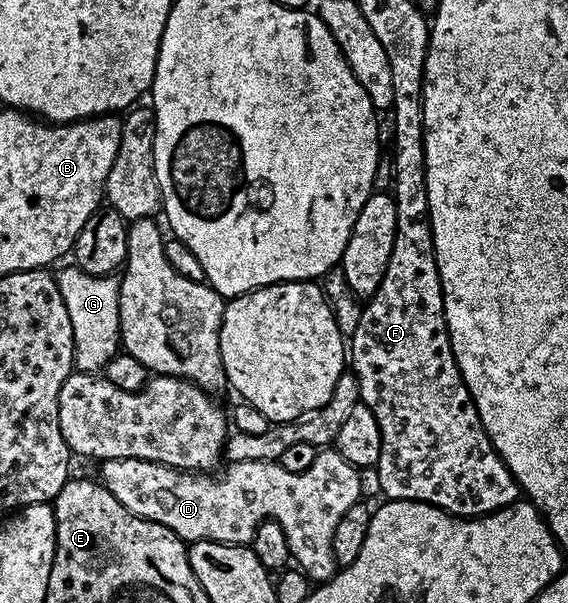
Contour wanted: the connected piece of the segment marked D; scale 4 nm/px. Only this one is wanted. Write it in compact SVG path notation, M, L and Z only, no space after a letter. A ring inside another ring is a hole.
M334 449L317 450L314 457L314 465L310 465L310 469L306 469L302 473L290 473L290 469L282 469L282 465L278 461L271 463L263 463L263 461L242 461L241 463L228 463L223 468L224 475L216 475L220 473L197 473L195 471L180 471L176 467L167 467L161 463L154 461L146 461L145 459L105 459L99 464L100 475L104 487L110 492L123 507L130 509L132 515L137 515L143 519L154 521L158 525L162 525L166 529L174 532L179 539L187 541L189 544L197 543L199 539L209 539L215 543L234 543L237 545L251 544L254 533L258 529L260 523L264 523L267 519L273 519L278 525L282 525L282 533L286 533L286 541L289 543L289 553L294 560L295 566L308 576L313 584L319 585L327 583L333 575L336 574L338 568L334 561L334 528L338 526L338 521L342 521L342 513L346 513L346 509L350 509L350 505L361 502L360 495L360 475L361 472L354 466L350 465L350 461L343 459L341 455Z

